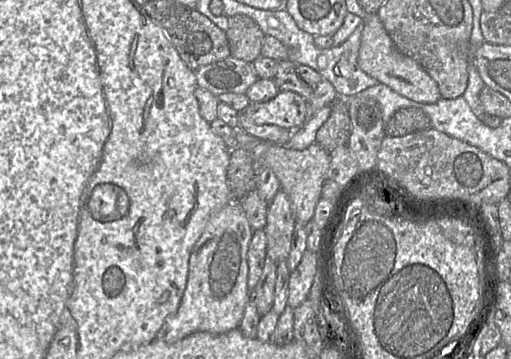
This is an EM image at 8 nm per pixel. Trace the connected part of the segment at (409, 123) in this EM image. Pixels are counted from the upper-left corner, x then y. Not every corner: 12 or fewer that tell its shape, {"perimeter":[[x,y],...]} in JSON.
{"perimeter":[[415,107],[396,111],[385,136],[401,137],[431,128]]}

